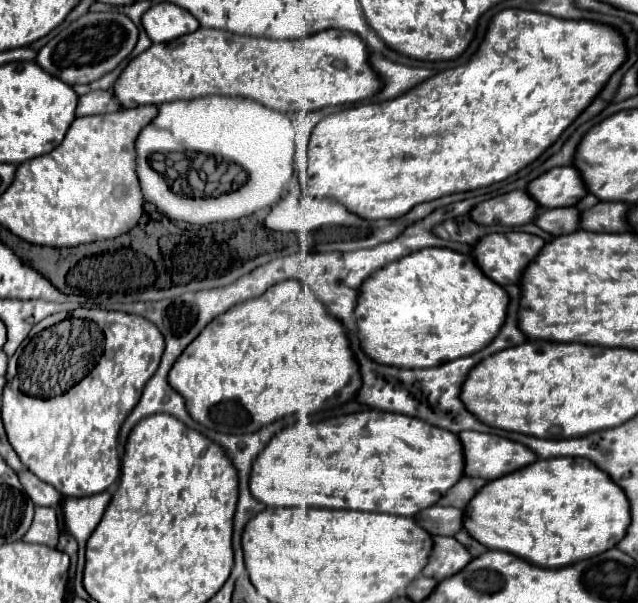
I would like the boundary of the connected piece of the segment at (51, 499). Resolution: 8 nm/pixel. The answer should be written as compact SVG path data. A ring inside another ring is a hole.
M17 471L17 477L25 489L25 493L29 495L29 499L35 505L45 505L45 507L59 507L61 495L57 493L55 487L45 485L43 481L39 481L31 471Z

